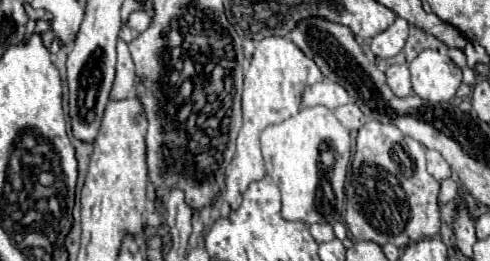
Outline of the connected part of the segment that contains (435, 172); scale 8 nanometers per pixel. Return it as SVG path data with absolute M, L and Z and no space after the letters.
M427 149L427 171L429 171L437 181L443 181L443 179L449 179L449 177L451 177L451 167L449 167L449 163L441 157L439 151L433 151L433 149Z

